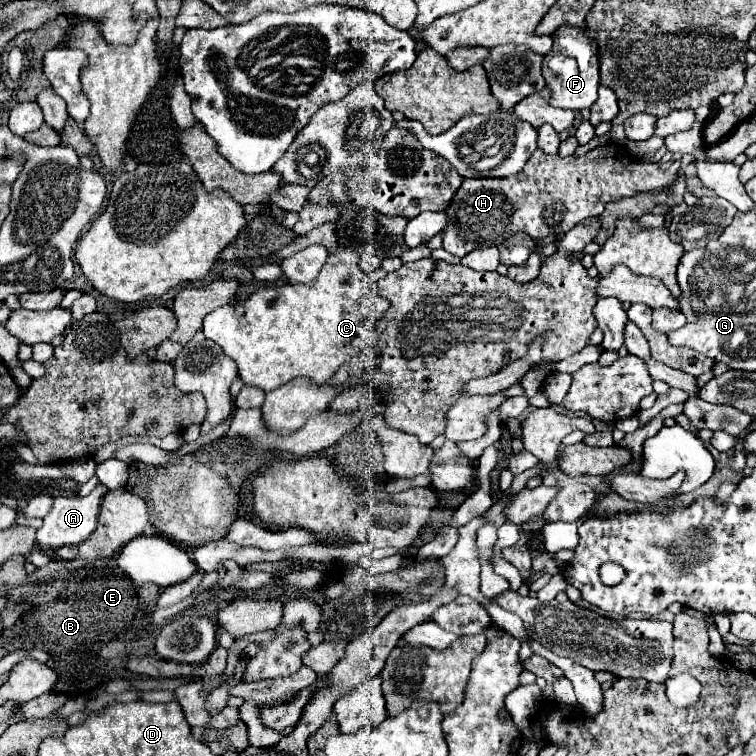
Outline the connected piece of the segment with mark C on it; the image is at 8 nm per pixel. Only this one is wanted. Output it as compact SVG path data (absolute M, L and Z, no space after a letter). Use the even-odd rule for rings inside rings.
M343 248L337 254L329 254L315 282L265 286L255 290L243 302L233 302L209 312L203 320L203 334L209 340L217 342L223 352L237 362L239 376L245 384L271 392L297 376L307 376L315 384L327 382L341 364L354 356L357 356L357 364L375 360L375 340L379 340L377 322L379 318L383 318L389 306L391 304L379 296L377 284L369 280L369 276L361 270L359 254L353 248Z

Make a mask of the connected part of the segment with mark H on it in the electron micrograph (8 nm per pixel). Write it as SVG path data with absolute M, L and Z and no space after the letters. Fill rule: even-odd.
M537 148L521 172L509 178L465 178L461 188L455 192L451 204L447 206L447 226L443 234L443 248L455 256L465 256L477 248L491 248L499 246L503 240L517 232L529 234L533 240L551 236L551 234L565 234L575 224L589 216L603 214L605 204L613 200L621 200L627 196L635 196L637 192L659 192L665 190L677 176L679 162L673 162L669 170L661 170L659 164L641 164L629 160L621 150L615 150L615 156L607 154L605 148L595 148L585 156L559 156L559 154L545 154Z

